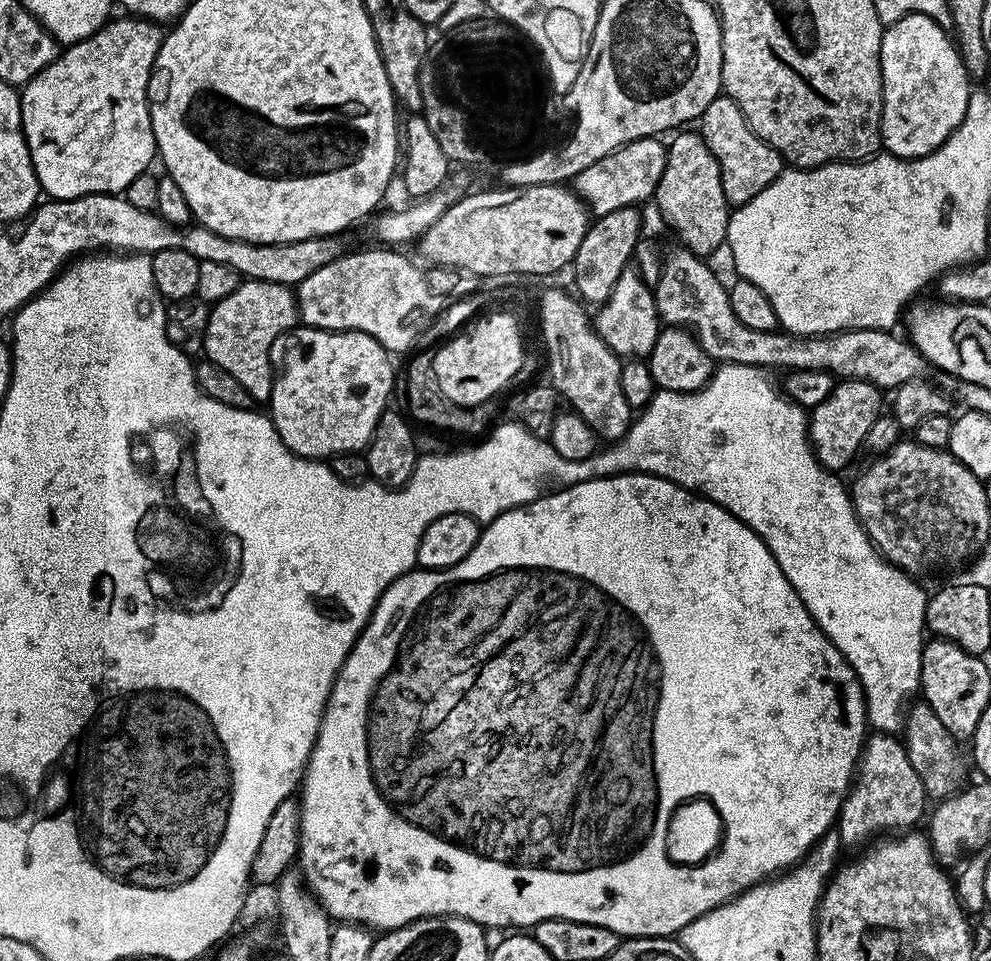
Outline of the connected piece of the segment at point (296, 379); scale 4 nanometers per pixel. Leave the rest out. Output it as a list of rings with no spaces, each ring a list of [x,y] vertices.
[[[300,326],[291,333],[288,339],[278,339],[272,347],[273,357],[280,358],[280,355],[284,352],[284,365],[282,365],[281,368],[279,365],[278,371],[275,373],[272,382],[272,398],[270,401],[270,407],[272,407],[270,419],[273,426],[278,430],[282,442],[286,442],[286,446],[294,454],[304,456],[307,460],[319,460],[321,462],[327,461],[329,458],[337,456],[338,454],[346,454],[347,452],[363,453],[365,449],[367,449],[369,442],[372,441],[372,435],[378,426],[378,422],[382,418],[382,414],[389,407],[388,399],[392,396],[393,357],[377,340],[361,332],[325,332],[322,328]]]

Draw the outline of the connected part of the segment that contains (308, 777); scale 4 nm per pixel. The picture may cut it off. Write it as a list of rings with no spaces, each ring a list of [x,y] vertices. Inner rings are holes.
[[[634,472],[634,473],[631,473],[631,474],[625,474],[625,475],[623,475],[623,476],[602,476],[602,477],[599,477],[599,478],[597,478],[597,479],[595,479],[595,480],[587,480],[587,481],[586,481],[586,482],[582,482],[582,483],[581,483],[581,484],[570,484],[570,485],[567,485],[567,486],[564,486],[564,487],[561,487],[561,488],[560,488],[560,489],[559,489],[559,490],[552,490],[552,491],[549,491],[549,492],[548,492],[548,493],[547,493],[547,494],[544,494],[544,495],[541,495],[541,496],[540,496],[540,497],[539,497],[539,498],[537,498],[537,499],[535,499],[535,500],[533,500],[533,501],[532,501],[532,503],[531,503],[531,504],[526,504],[526,505],[524,505],[524,507],[523,507],[523,508],[511,508],[511,509],[510,509],[510,510],[506,510],[506,511],[505,511],[505,512],[503,512],[503,513],[502,513],[502,514],[501,514],[501,516],[499,516],[499,517],[498,517],[498,518],[494,518],[494,519],[493,519],[493,520],[491,520],[491,521],[490,521],[490,523],[488,523],[488,524],[485,524],[485,525],[483,525],[483,528],[482,528],[482,531],[481,531],[481,534],[480,534],[480,537],[479,537],[479,538],[478,538],[478,542],[477,542],[477,543],[476,543],[476,545],[475,545],[475,546],[474,546],[474,550],[470,550],[470,554],[466,554],[466,558],[462,558],[462,562],[458,562],[458,563],[457,563],[457,564],[455,564],[455,565],[454,565],[454,566],[450,566],[450,567],[449,567],[449,568],[425,568],[425,569],[423,569],[423,570],[413,570],[413,571],[410,571],[410,572],[407,572],[407,573],[406,573],[406,575],[404,575],[404,576],[399,576],[399,578],[397,578],[397,579],[396,579],[396,581],[395,581],[395,582],[393,582],[393,584],[391,584],[391,585],[390,585],[390,587],[389,587],[389,588],[388,588],[388,589],[386,589],[386,591],[385,591],[385,592],[383,592],[383,594],[381,594],[381,595],[380,595],[380,601],[378,601],[378,602],[377,602],[377,603],[376,603],[376,608],[375,608],[375,609],[374,609],[374,611],[373,611],[373,612],[372,612],[372,616],[371,616],[371,617],[370,617],[370,618],[369,618],[369,620],[368,620],[368,625],[367,625],[367,626],[365,626],[365,627],[364,627],[364,629],[363,629],[363,630],[362,630],[362,631],[360,631],[360,637],[359,637],[359,638],[357,638],[357,639],[356,639],[356,644],[355,644],[355,645],[354,645],[354,646],[353,646],[353,647],[352,647],[352,649],[351,649],[351,650],[350,650],[350,654],[349,654],[349,655],[348,655],[348,657],[347,657],[347,658],[346,658],[346,662],[345,662],[345,663],[344,663],[344,664],[343,664],[343,666],[341,666],[341,668],[340,668],[340,673],[338,673],[338,674],[337,674],[337,675],[336,675],[336,680],[335,680],[335,681],[334,681],[334,683],[332,683],[332,692],[331,692],[331,693],[330,693],[330,694],[329,694],[329,696],[328,696],[328,704],[327,704],[327,706],[325,706],[325,707],[324,707],[324,716],[323,716],[323,717],[322,717],[322,719],[321,719],[321,720],[320,720],[320,729],[319,729],[319,730],[318,730],[318,734],[317,734],[317,735],[316,735],[316,744],[315,744],[315,746],[314,746],[314,747],[313,747],[313,748],[312,748],[312,753],[311,753],[311,754],[310,754],[310,755],[309,755],[309,756],[308,756],[308,763],[307,763],[307,765],[306,765],[306,767],[305,767],[305,769],[304,769],[304,771],[303,771],[303,773],[302,773],[302,787],[301,787],[301,788],[300,788],[300,789],[299,789],[299,792],[298,792],[298,799],[299,799],[299,802],[300,802],[300,850],[299,850],[299,853],[298,853],[298,868],[299,868],[299,871],[300,871],[300,872],[301,872],[301,873],[302,873],[302,875],[303,875],[303,878],[304,878],[304,883],[305,883],[305,884],[307,884],[307,885],[308,885],[308,891],[309,891],[309,892],[311,892],[311,893],[312,893],[312,895],[313,895],[313,896],[315,896],[315,897],[316,897],[316,899],[317,899],[317,900],[319,900],[319,901],[320,901],[320,907],[321,907],[321,908],[323,908],[323,909],[324,909],[324,911],[325,911],[325,912],[327,912],[327,913],[328,913],[328,915],[329,915],[329,917],[331,917],[331,919],[332,919],[332,920],[333,920],[333,921],[336,921],[336,922],[351,922],[351,923],[354,923],[354,924],[358,924],[358,925],[361,925],[361,926],[367,926],[367,927],[368,927],[368,928],[369,928],[369,929],[372,929],[372,930],[391,930],[391,929],[394,929],[394,928],[401,928],[401,927],[402,927],[402,926],[406,926],[406,925],[407,925],[407,924],[409,924],[409,923],[410,923],[410,922],[414,922],[414,921],[415,921],[415,920],[420,920],[420,919],[422,919],[422,918],[423,918],[423,917],[424,917],[424,916],[461,916],[461,917],[462,917],[462,918],[466,918],[466,919],[467,919],[467,920],[473,920],[473,921],[474,921],[474,923],[476,923],[476,924],[479,924],[479,925],[481,925],[481,926],[483,926],[483,927],[484,927],[484,928],[485,928],[485,929],[488,929],[488,930],[491,930],[491,928],[508,928],[508,929],[504,929],[504,930],[512,930],[512,929],[516,929],[516,930],[524,930],[524,929],[527,929],[527,928],[524,928],[524,927],[526,927],[526,926],[527,926],[527,924],[528,924],[528,927],[529,927],[529,926],[534,926],[534,925],[535,925],[535,924],[537,924],[537,923],[538,923],[538,922],[542,922],[542,921],[543,921],[543,920],[553,920],[553,919],[554,919],[554,918],[562,918],[562,919],[563,919],[563,920],[573,920],[573,921],[574,921],[574,922],[590,922],[590,923],[591,923],[591,924],[593,924],[593,925],[594,925],[594,926],[606,926],[606,930],[614,930],[614,931],[615,931],[615,932],[616,932],[616,933],[618,933],[618,935],[619,935],[619,936],[620,936],[620,937],[621,937],[621,938],[635,938],[635,937],[638,937],[638,936],[663,936],[663,937],[665,937],[665,938],[672,938],[672,937],[675,937],[675,936],[676,936],[676,935],[677,935],[677,934],[678,934],[678,933],[680,933],[680,932],[681,932],[681,931],[682,931],[682,930],[683,930],[683,929],[684,929],[684,928],[685,928],[685,927],[686,927],[686,926],[687,926],[687,925],[688,925],[688,924],[689,924],[689,923],[690,923],[690,922],[694,922],[694,918],[698,918],[698,917],[699,917],[699,916],[701,916],[701,915],[702,915],[702,914],[706,914],[706,913],[707,913],[707,912],[709,912],[709,911],[710,911],[710,910],[714,910],[714,909],[715,909],[715,908],[716,908],[716,907],[718,907],[718,905],[720,905],[720,904],[725,904],[725,903],[726,903],[726,902],[727,902],[727,901],[728,901],[728,900],[733,900],[733,899],[734,899],[734,898],[735,898],[735,897],[736,897],[736,896],[738,896],[738,895],[740,895],[740,893],[741,893],[741,892],[744,892],[744,891],[746,891],[746,890],[747,890],[747,889],[748,889],[748,888],[753,888],[753,886],[755,886],[755,885],[756,885],[756,884],[758,884],[758,883],[760,883],[760,881],[761,881],[761,880],[763,880],[763,879],[765,879],[765,878],[771,878],[771,877],[773,877],[773,876],[775,876],[775,875],[777,875],[777,874],[779,874],[779,873],[781,873],[781,872],[783,872],[783,871],[785,871],[785,870],[787,870],[787,869],[789,869],[789,868],[791,868],[791,867],[793,867],[793,866],[795,866],[795,865],[797,865],[797,864],[799,864],[799,863],[800,863],[800,861],[801,861],[801,860],[803,860],[803,859],[804,859],[804,857],[805,857],[805,856],[807,856],[807,855],[808,855],[808,853],[809,853],[809,852],[811,852],[811,851],[812,851],[812,848],[813,848],[813,846],[815,846],[815,845],[816,845],[816,844],[817,844],[817,842],[818,842],[818,841],[820,841],[820,840],[821,840],[821,839],[822,839],[822,837],[824,837],[824,835],[826,835],[826,834],[827,834],[827,833],[828,833],[828,831],[829,831],[829,830],[830,830],[830,829],[831,829],[831,828],[832,828],[832,827],[833,827],[833,825],[835,825],[835,824],[836,824],[836,823],[837,823],[837,820],[838,820],[838,817],[839,817],[839,815],[840,815],[840,808],[841,808],[841,806],[843,806],[843,805],[844,805],[844,801],[845,801],[845,799],[846,799],[846,797],[847,797],[847,795],[848,795],[848,790],[849,790],[849,788],[851,788],[851,786],[852,786],[852,781],[853,781],[853,779],[854,779],[854,773],[855,773],[855,771],[856,771],[856,766],[857,766],[857,764],[859,764],[859,762],[860,762],[860,749],[861,749],[861,748],[863,748],[863,747],[864,747],[864,742],[865,742],[865,739],[866,739],[866,731],[865,731],[865,732],[864,732],[864,728],[865,728],[865,729],[866,729],[866,717],[865,717],[865,714],[864,714],[864,691],[863,691],[863,690],[862,690],[862,689],[861,689],[861,688],[860,688],[860,680],[859,680],[859,679],[858,679],[858,677],[857,677],[857,676],[856,676],[856,675],[855,675],[855,674],[854,674],[854,670],[853,670],[853,669],[852,669],[852,668],[851,668],[851,667],[850,667],[850,666],[849,666],[849,665],[848,665],[848,663],[847,663],[847,662],[846,662],[846,658],[842,658],[842,654],[841,654],[841,653],[840,653],[840,651],[839,651],[839,650],[838,650],[838,649],[836,649],[836,648],[835,648],[835,646],[833,646],[833,644],[832,644],[832,643],[831,643],[831,642],[830,642],[830,638],[826,638],[826,634],[825,634],[825,633],[824,633],[824,632],[823,632],[823,630],[822,630],[822,629],[820,629],[820,627],[818,627],[818,625],[816,625],[816,623],[815,623],[815,622],[814,622],[814,618],[813,618],[813,617],[812,617],[812,615],[811,615],[811,614],[809,614],[809,612],[808,612],[808,611],[807,611],[807,610],[806,610],[806,606],[805,606],[805,605],[804,605],[804,603],[803,603],[803,602],[802,602],[802,598],[798,598],[798,594],[797,594],[797,593],[796,593],[796,591],[795,591],[795,590],[794,590],[794,586],[790,586],[790,582],[789,582],[789,581],[788,581],[788,579],[787,579],[787,578],[786,578],[786,574],[782,574],[782,570],[781,570],[781,569],[780,569],[780,567],[779,567],[779,566],[778,566],[778,562],[777,562],[777,561],[776,561],[776,559],[775,559],[775,558],[774,558],[774,554],[770,554],[770,550],[769,550],[769,549],[768,549],[768,548],[767,548],[767,546],[765,546],[765,545],[764,545],[764,543],[763,543],[763,542],[762,542],[762,538],[758,538],[758,534],[754,534],[754,530],[750,530],[750,526],[746,526],[746,525],[745,525],[745,524],[743,524],[743,522],[742,522],[742,521],[741,521],[741,520],[739,520],[739,519],[738,519],[738,518],[734,518],[734,514],[730,514],[730,513],[729,513],[729,512],[728,512],[728,511],[726,511],[726,509],[724,509],[724,508],[723,508],[723,507],[722,507],[722,505],[721,505],[721,504],[715,504],[715,503],[714,503],[714,501],[712,501],[712,500],[708,500],[708,499],[706,499],[706,497],[704,497],[704,496],[701,496],[701,495],[699,495],[699,494],[697,494],[697,493],[694,493],[694,492],[689,492],[689,491],[688,491],[688,489],[687,489],[687,488],[683,488],[683,487],[682,487],[682,486],[678,486],[678,485],[677,485],[677,484],[675,484],[675,483],[674,483],[674,482],[670,482],[670,481],[669,481],[669,480],[663,480],[663,479],[662,479],[662,477],[660,477],[660,476],[647,476],[647,474],[646,474],[646,473],[645,473],[645,472]]]

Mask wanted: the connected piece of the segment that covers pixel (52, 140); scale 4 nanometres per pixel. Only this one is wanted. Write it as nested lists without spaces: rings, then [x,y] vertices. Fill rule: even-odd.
[[[139,18],[124,19],[128,20],[113,19],[111,22],[105,24],[104,27],[97,30],[96,33],[90,37],[90,39],[83,40],[82,42],[78,42],[77,44],[67,45],[67,47],[65,47],[63,51],[61,51],[59,55],[57,55],[56,60],[54,62],[50,62],[50,66],[46,66],[38,74],[34,74],[34,78],[30,78],[27,84],[23,85],[21,92],[24,93],[19,93],[18,99],[20,101],[20,113],[22,114],[22,128],[24,130],[24,137],[26,138],[26,142],[28,143],[28,149],[30,150],[30,154],[32,155],[32,165],[34,166],[34,170],[36,171],[36,177],[38,178],[38,182],[40,183],[40,187],[45,197],[54,200],[73,200],[74,198],[78,198],[79,196],[98,196],[101,194],[123,193],[124,188],[126,186],[130,186],[130,182],[134,182],[134,178],[138,178],[138,174],[149,171],[150,165],[148,165],[148,163],[150,163],[152,159],[154,161],[157,159],[158,153],[156,151],[156,139],[154,138],[154,130],[152,129],[152,109],[150,107],[150,99],[148,100],[148,79],[151,78],[152,68],[154,72],[154,65],[157,63],[158,57],[160,55],[160,42],[162,39],[162,31],[160,32],[161,25],[150,20],[141,20]]]

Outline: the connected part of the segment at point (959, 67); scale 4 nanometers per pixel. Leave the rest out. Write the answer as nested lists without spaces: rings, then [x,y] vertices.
[[[922,14],[903,16],[901,20],[884,29],[880,47],[880,69],[884,87],[880,138],[883,151],[902,160],[918,160],[921,156],[930,155],[935,148],[941,148],[952,131],[960,125],[968,109],[970,75],[963,66],[953,37],[944,32],[947,31],[938,21]]]

